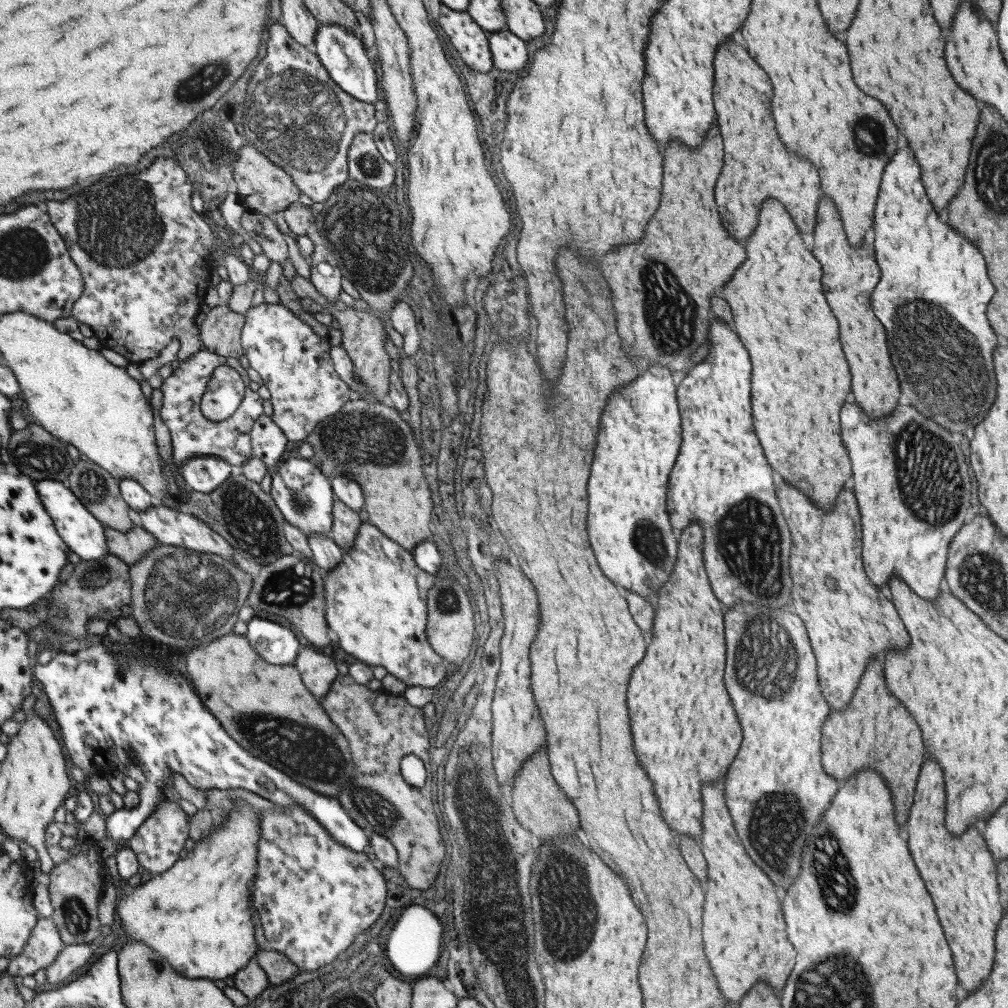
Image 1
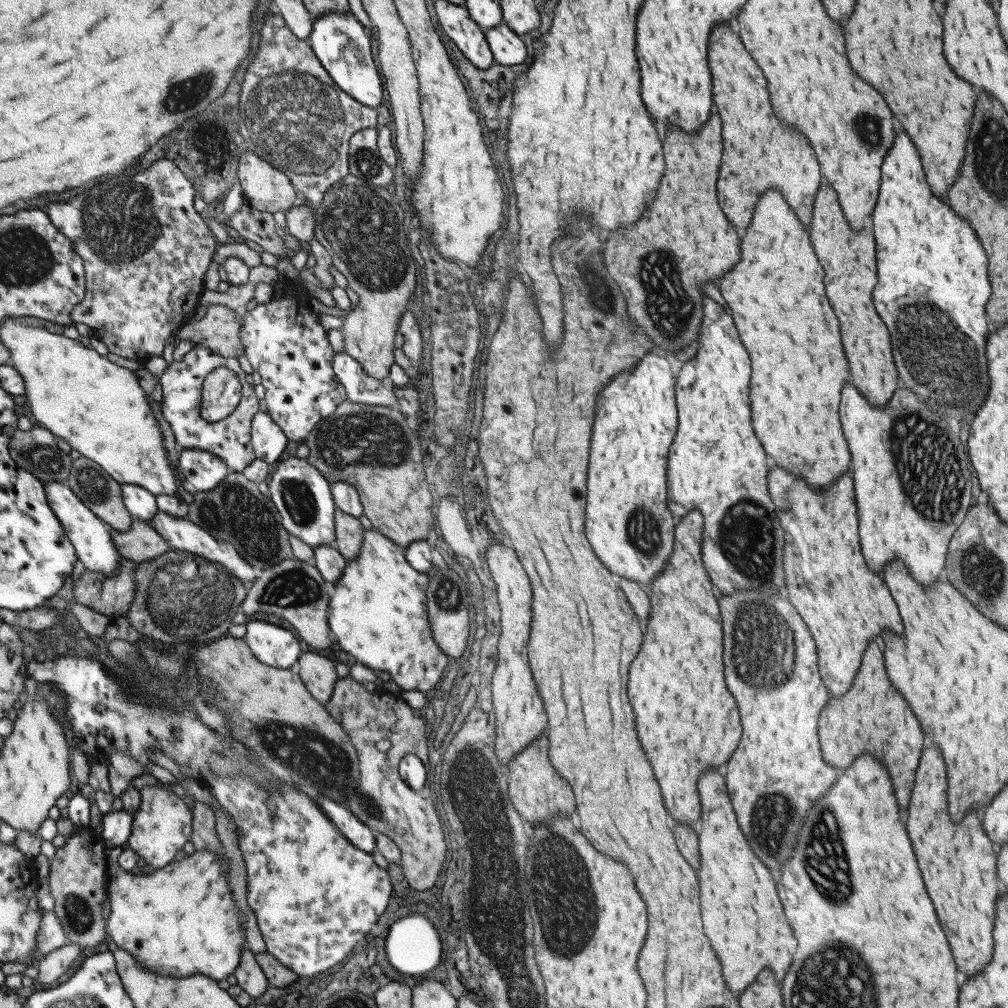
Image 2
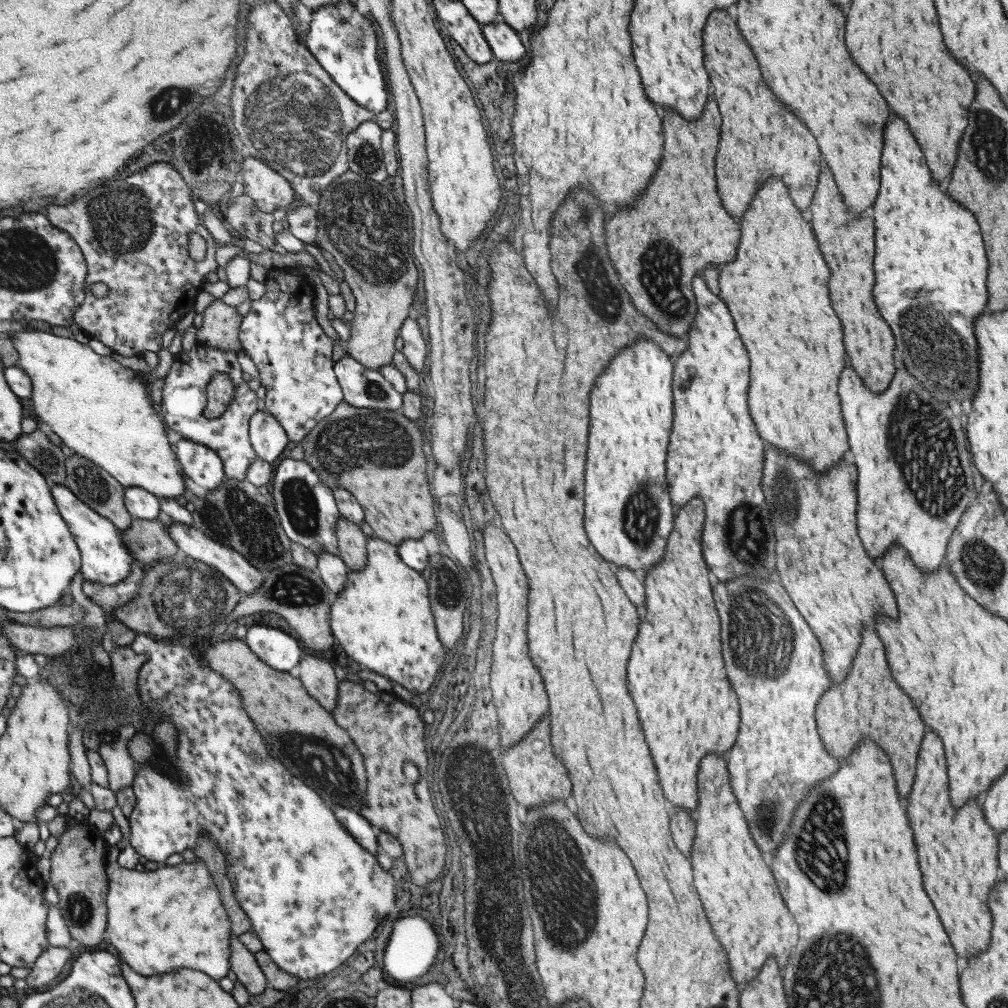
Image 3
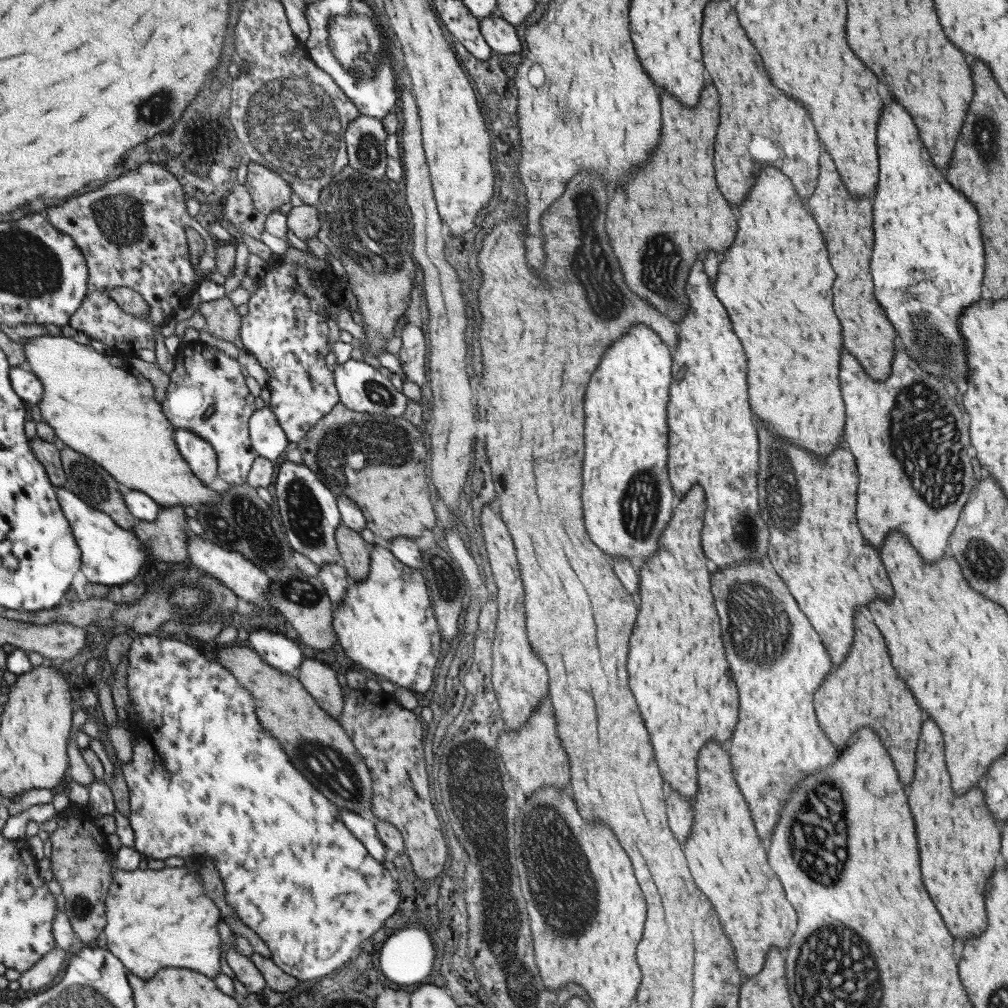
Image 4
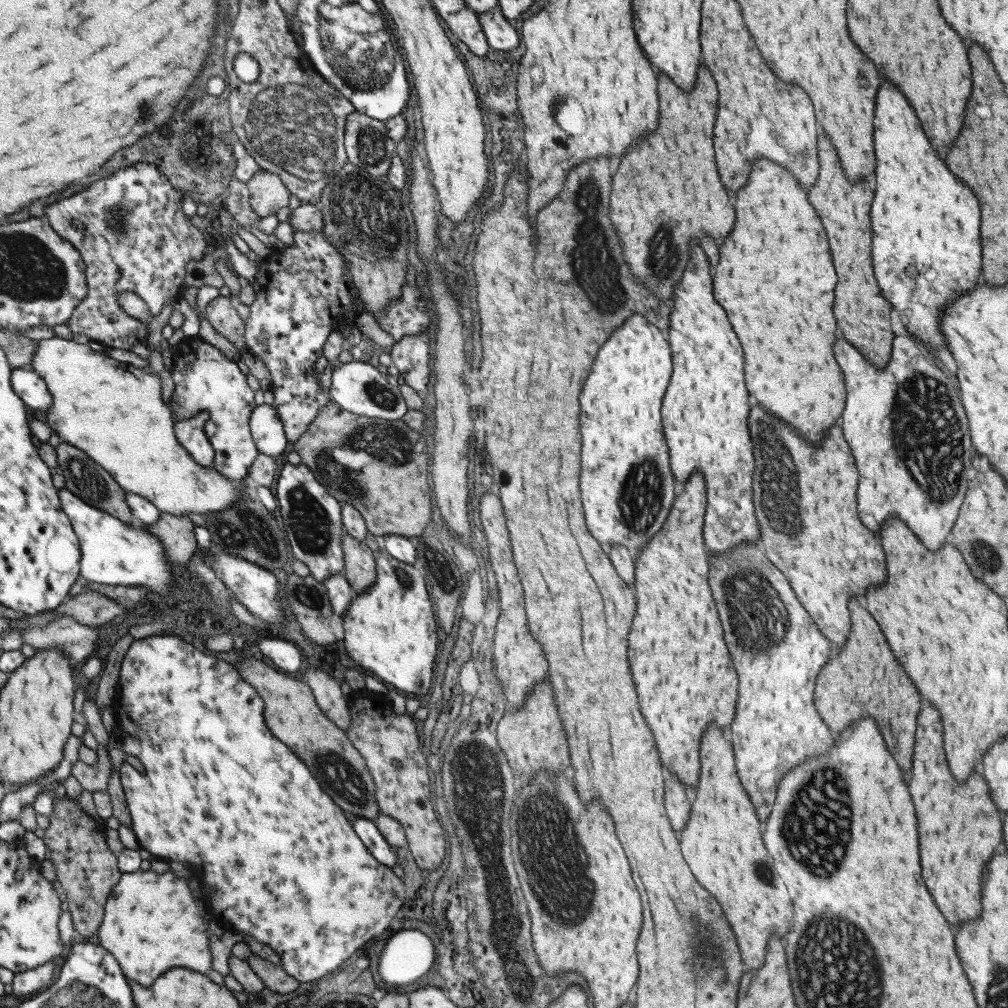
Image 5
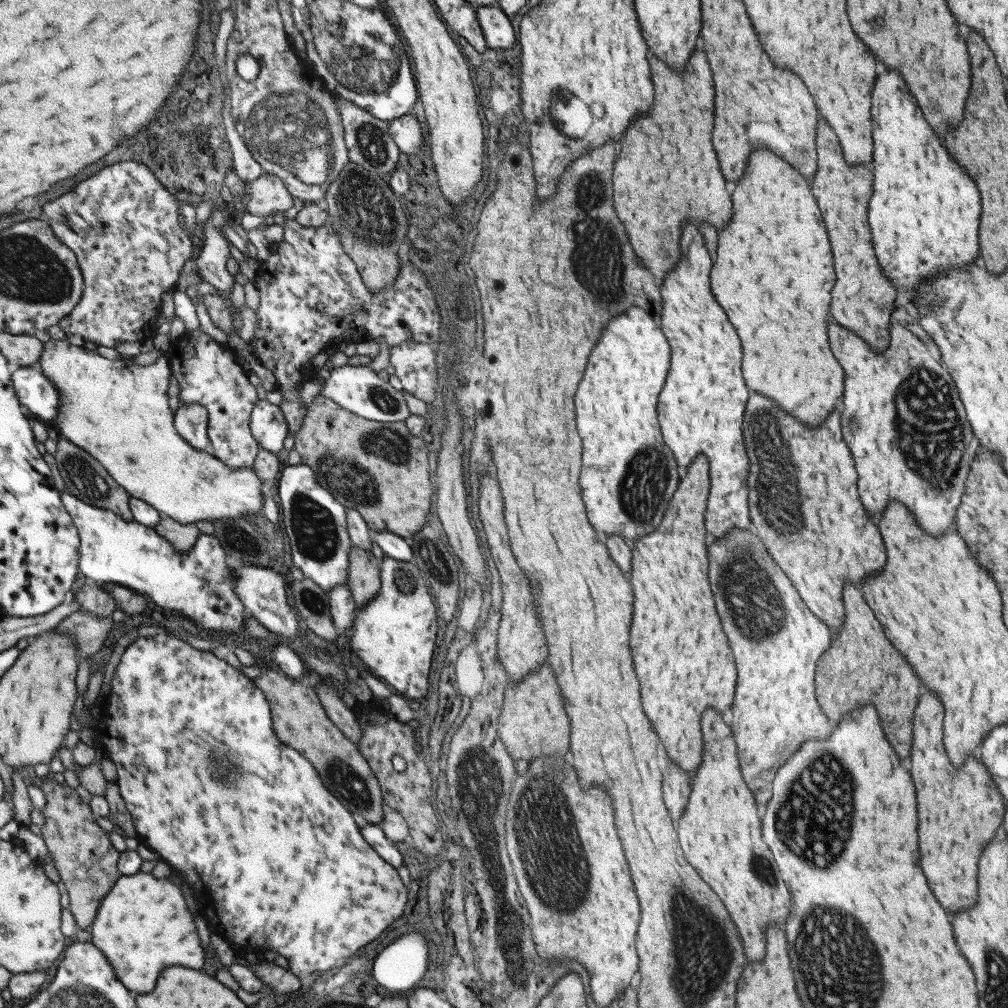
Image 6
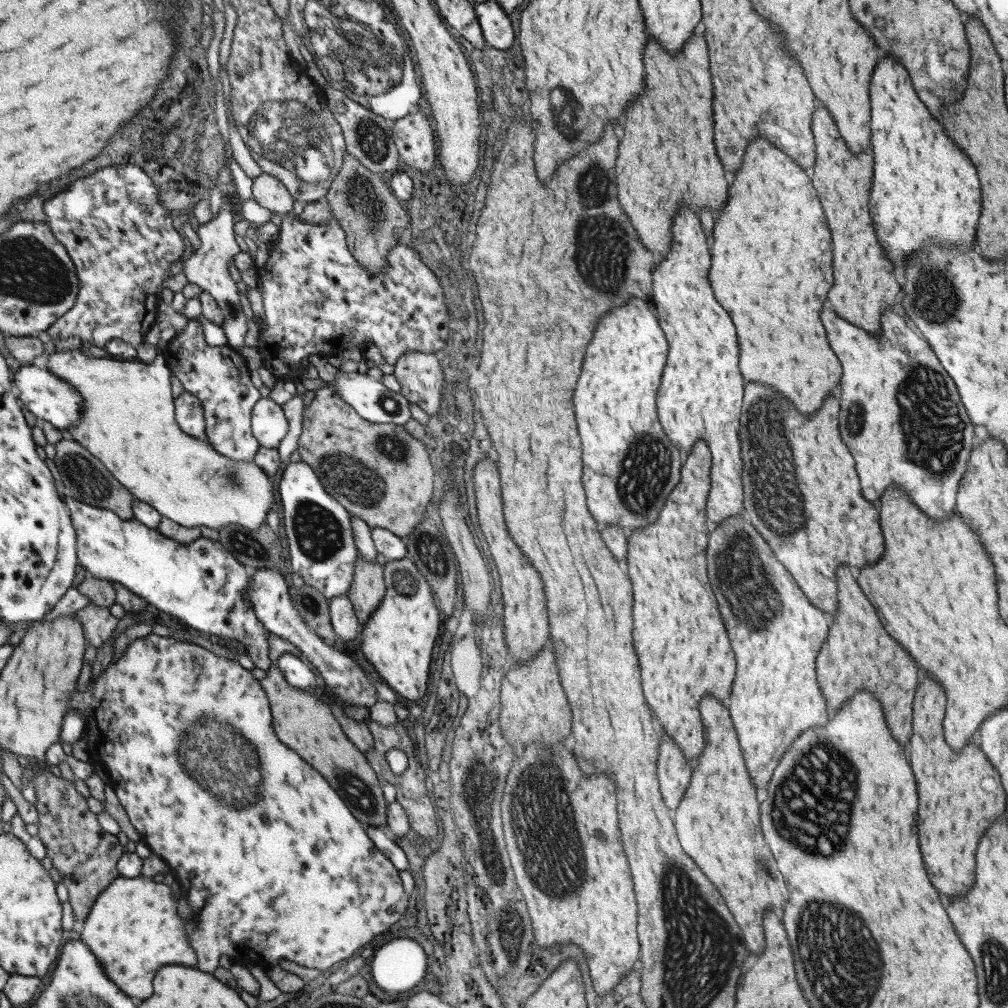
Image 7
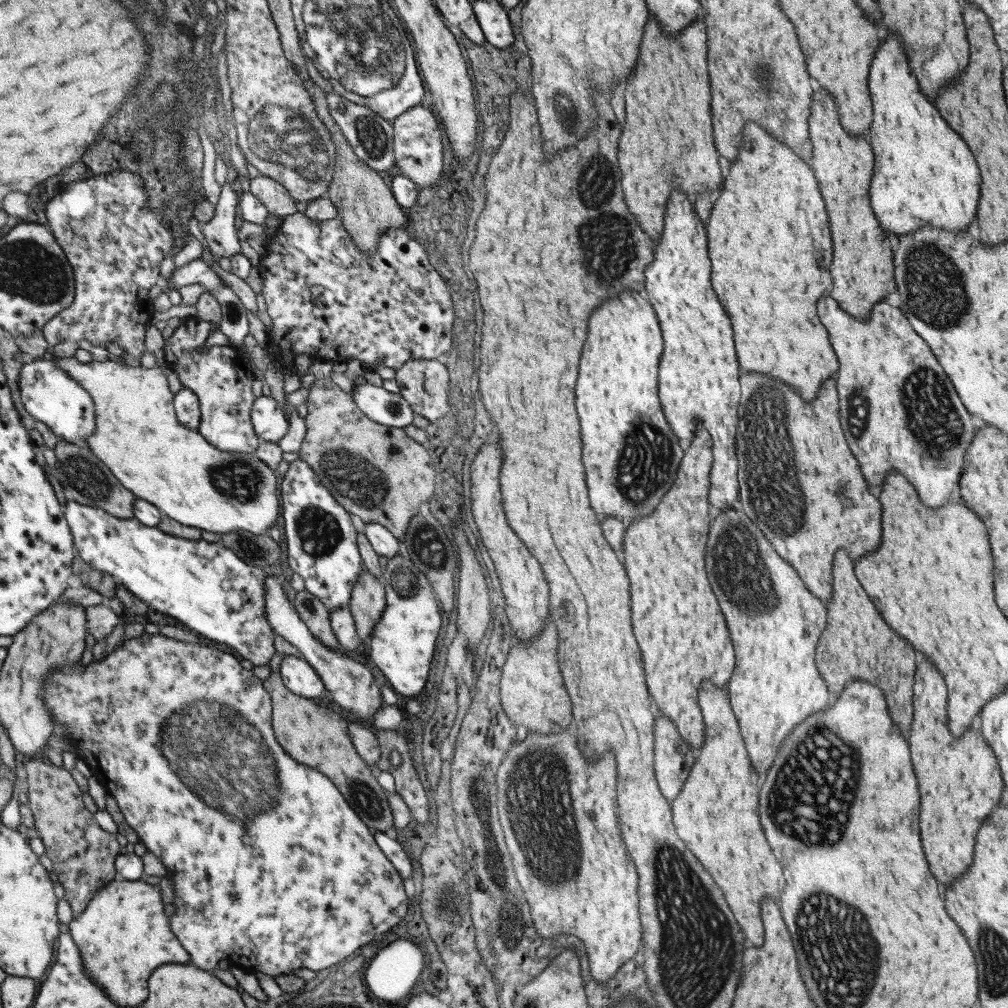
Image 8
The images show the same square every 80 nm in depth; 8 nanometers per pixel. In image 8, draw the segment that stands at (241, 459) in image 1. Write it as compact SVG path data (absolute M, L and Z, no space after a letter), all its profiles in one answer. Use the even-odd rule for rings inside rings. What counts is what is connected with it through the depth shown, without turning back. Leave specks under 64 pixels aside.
M196 316L185 317L179 322L173 333L164 340L163 358L167 363L167 368L177 374L181 386L191 390L198 398L200 421L196 431L203 439L219 451L254 453L257 449L258 439L250 421L250 410L253 401L256 399L251 393L251 381L255 378L253 370L247 365L247 356L238 352L233 346L213 345L207 347L202 353L196 353L196 350L203 345L207 334L213 328L218 328L218 324L207 323L197 319Z

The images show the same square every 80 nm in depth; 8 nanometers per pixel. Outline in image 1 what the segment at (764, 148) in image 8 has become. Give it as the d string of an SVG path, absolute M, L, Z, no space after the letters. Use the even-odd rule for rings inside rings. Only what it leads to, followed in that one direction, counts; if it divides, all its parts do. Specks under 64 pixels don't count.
M777 200L763 202L757 228L749 236L745 252L747 260L735 270L731 280L717 290L717 296L729 304L735 332L749 352L755 436L759 438L773 472L777 472L787 484L799 486L817 508L829 510L845 480L851 478L849 460L839 438L839 408L849 394L849 370L837 340L837 322L821 292L821 268L803 246L795 224Z

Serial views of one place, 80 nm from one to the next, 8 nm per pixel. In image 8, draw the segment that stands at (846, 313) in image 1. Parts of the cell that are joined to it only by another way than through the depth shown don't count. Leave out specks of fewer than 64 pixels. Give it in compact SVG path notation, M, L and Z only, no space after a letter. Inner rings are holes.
M820 87L817 92L813 92L809 114L809 138L813 146L811 170L825 202L833 242L833 288L829 296L837 302L843 312L847 312L855 320L868 320L873 305L896 290L889 250L891 246L885 232L878 226L867 198L874 156L871 154L866 135L858 134L857 138L851 138L850 134L845 134L832 96Z

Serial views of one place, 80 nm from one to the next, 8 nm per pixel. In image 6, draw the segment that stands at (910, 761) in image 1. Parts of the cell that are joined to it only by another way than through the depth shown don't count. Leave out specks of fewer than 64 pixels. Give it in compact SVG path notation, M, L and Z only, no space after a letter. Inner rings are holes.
M845 584L843 588L843 608L845 624L833 633L830 645L815 668L814 688L819 708L829 720L839 722L845 712L870 704L877 710L887 742L899 758L905 758L911 746L911 720L919 694L919 682L901 654L883 636L879 622L863 602L859 590L851 584Z

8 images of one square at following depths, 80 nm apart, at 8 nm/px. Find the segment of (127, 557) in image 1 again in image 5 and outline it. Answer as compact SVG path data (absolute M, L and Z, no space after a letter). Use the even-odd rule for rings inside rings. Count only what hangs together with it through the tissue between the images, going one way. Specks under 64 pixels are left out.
M161 513L158 520L149 526L141 526L158 538L164 555L175 564L184 564L196 551L194 525L185 516L171 516Z

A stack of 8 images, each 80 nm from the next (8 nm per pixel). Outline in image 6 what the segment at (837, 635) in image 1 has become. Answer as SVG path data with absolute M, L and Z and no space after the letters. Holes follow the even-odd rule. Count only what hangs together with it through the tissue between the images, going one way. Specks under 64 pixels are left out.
M759 394L747 399L741 432L745 452L749 456L747 475L747 503L753 533L765 546L773 562L791 580L803 604L833 633L843 622L841 590L845 582L859 586L859 582L885 564L881 536L875 524L865 516L857 494L857 473L854 460L840 431L839 412L831 412L825 422L813 430L781 412L771 400Z

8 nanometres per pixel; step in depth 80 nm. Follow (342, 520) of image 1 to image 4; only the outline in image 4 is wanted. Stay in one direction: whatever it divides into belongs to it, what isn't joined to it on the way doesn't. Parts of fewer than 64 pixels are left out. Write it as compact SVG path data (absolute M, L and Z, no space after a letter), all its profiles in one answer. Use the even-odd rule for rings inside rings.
M343 523L336 528L334 539L340 554L339 564L346 570L348 578L355 582L365 580L370 567L369 547L365 540Z

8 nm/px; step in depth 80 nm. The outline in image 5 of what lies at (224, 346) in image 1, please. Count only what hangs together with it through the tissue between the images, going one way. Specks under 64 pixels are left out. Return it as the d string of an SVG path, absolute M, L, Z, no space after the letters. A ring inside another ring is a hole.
M219 295L205 305L205 317L211 328L226 338L239 352L248 352L244 341L244 322L232 307L234 300Z

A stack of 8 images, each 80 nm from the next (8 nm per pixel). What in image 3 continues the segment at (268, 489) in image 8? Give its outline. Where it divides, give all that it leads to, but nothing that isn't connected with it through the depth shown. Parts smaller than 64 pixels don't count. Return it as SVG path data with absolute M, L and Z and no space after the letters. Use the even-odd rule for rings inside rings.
M15 331L10 338L15 352L17 353L17 364L20 369L29 377L31 381L31 404L33 404L33 414L39 417L39 422L43 422L44 426L51 430L53 434L56 434L61 439L62 444L71 448L75 454L79 457L85 458L90 462L97 464L103 471L106 471L121 487L137 487L143 488L145 492L149 492L157 498L173 498L181 500L181 496L184 492L185 486L191 486L191 484L184 479L182 480L183 472L179 474L181 470L177 458L174 456L174 450L171 444L168 443L165 427L161 420L160 413L157 413L151 407L147 396L145 395L145 377L141 373L130 368L121 366L118 362L115 362L110 356L97 355L87 344L81 344L72 337L59 337L52 333L44 331Z

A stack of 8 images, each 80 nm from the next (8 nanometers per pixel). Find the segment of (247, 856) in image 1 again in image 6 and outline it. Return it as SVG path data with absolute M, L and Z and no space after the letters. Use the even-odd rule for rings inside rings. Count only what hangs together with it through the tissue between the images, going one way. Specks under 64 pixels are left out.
M137 871L121 875L101 899L93 923L87 930L91 943L113 967L117 982L125 984L129 992L147 994L159 972L167 966L203 968L201 940L195 932L194 914L189 913L180 886L169 879L157 879L151 873Z

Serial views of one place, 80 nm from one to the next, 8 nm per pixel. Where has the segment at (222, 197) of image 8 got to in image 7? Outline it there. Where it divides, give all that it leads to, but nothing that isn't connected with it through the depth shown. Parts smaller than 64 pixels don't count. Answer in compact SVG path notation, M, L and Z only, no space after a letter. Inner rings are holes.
M223 201L219 213L207 223L200 224L196 233L201 244L184 261L185 278L187 283L196 284L202 291L207 292L216 300L217 306L222 310L221 328L227 338L226 344L238 350L243 346L243 335L247 330L245 325L247 320L243 315L241 305L239 305L239 293L235 288L235 281L231 280L231 276L227 271L227 262L240 251L234 241L233 216L229 211L227 202Z

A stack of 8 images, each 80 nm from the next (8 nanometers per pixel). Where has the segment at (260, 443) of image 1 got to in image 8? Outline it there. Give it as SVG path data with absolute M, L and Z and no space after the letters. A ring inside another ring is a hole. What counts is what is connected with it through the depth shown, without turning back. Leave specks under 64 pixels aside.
M261 395L253 401L250 410L252 429L258 440L278 443L287 432L287 420L277 402L269 397Z

